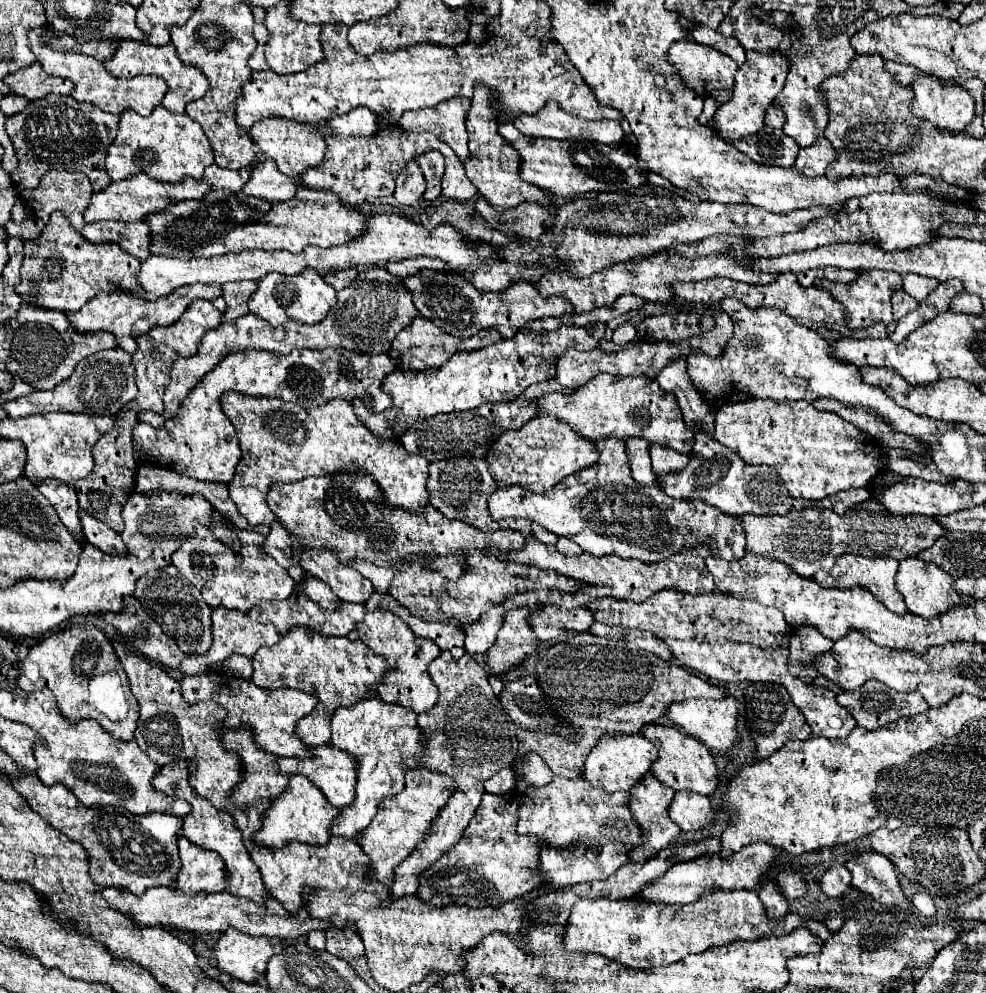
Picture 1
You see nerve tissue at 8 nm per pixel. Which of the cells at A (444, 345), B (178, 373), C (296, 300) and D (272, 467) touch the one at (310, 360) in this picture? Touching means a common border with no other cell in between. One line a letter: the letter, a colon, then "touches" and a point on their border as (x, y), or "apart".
A: touches (391, 361)
B: touches (257, 349)
C: apart
D: touches (264, 396)

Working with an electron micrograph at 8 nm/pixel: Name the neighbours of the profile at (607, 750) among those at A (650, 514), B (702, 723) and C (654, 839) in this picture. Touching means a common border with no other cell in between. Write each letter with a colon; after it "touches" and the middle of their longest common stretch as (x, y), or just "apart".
A: apart
B: apart
C: touches (640, 781)

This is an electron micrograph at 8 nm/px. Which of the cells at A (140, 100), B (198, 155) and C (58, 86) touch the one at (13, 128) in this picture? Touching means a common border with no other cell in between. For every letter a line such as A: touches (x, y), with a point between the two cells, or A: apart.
A: touches (94, 105)
B: touches (108, 147)
C: touches (50, 94)

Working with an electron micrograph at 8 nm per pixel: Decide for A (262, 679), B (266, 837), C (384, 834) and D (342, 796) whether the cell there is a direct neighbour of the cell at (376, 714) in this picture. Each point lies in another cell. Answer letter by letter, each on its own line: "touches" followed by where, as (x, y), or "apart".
A: touches (344, 706)
B: touches (335, 820)
C: touches (391, 795)
D: touches (357, 770)

